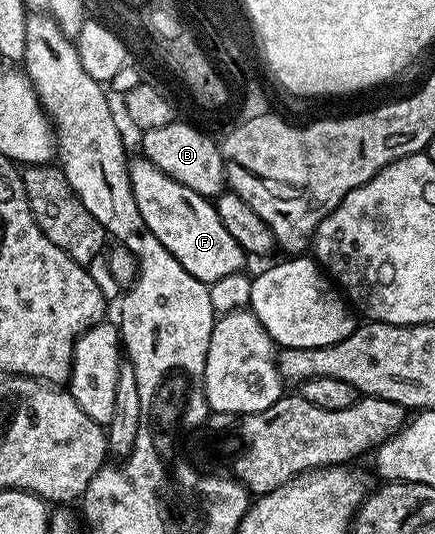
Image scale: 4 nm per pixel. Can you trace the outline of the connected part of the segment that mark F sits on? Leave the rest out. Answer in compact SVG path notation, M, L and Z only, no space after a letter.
M144 157L130 160L129 181L133 201L137 201L145 225L149 225L153 237L157 237L157 241L161 241L161 245L165 245L165 249L169 249L193 277L210 285L221 277L229 277L229 273L244 270L245 252L233 237L229 237L225 225L221 225L221 217L217 217L217 209L210 198L167 176L153 161Z

